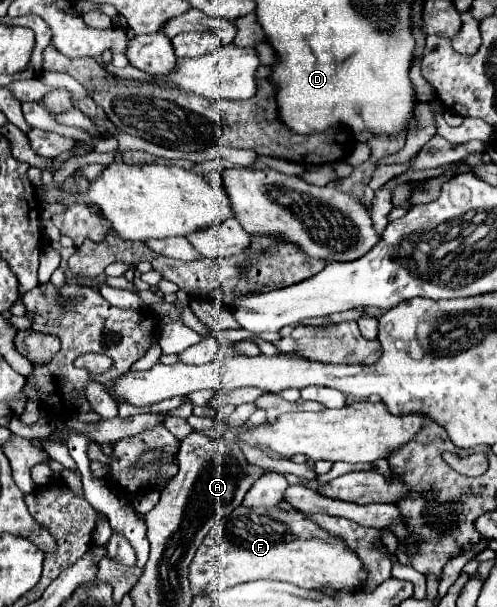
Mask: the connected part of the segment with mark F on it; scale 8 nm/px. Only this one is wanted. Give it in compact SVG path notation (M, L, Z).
M279 505L273 507L237 507L231 515L223 517L203 539L193 561L189 581L197 591L223 591L227 587L235 587L239 583L257 581L257 579L273 579L273 581L289 581L307 589L333 589L333 591L355 591L367 583L367 571L363 561L355 551L349 551L345 539L329 535L315 521L307 519L301 511L283 511Z

